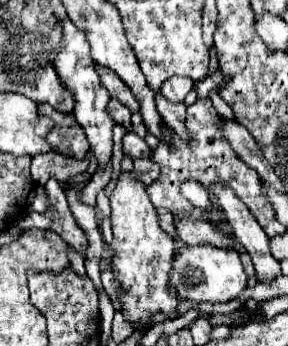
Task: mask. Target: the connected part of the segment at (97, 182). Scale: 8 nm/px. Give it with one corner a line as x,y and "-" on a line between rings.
112,160
104,166
104,168
97,168
96,172
94,172
94,176
90,178
90,182
86,184
86,188
84,188
84,196
82,196
82,200
86,202
86,204
90,204
90,206
96,206
96,194
100,192
100,190
104,190
106,185
110,181
110,176
112,174

